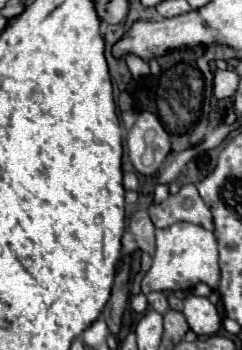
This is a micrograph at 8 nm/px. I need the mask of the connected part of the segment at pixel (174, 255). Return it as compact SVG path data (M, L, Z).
M180 222L168 228L156 230L156 254L152 268L142 280L142 292L150 294L154 290L192 290L196 284L204 282L210 288L218 286L218 244L216 236L196 224Z

